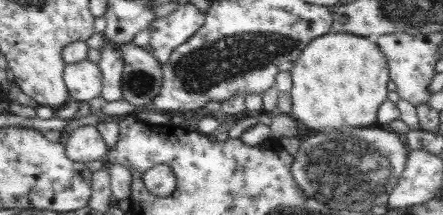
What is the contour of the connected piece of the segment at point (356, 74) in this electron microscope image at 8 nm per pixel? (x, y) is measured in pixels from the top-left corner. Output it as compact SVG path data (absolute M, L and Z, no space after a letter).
M327 32L325 35L313 38L301 50L291 74L291 115L305 129L313 132L323 130L337 130L343 126L367 127L377 125L376 113L385 99L392 97L387 89L388 82L387 62L385 56L379 51L372 38L361 37L349 32Z

